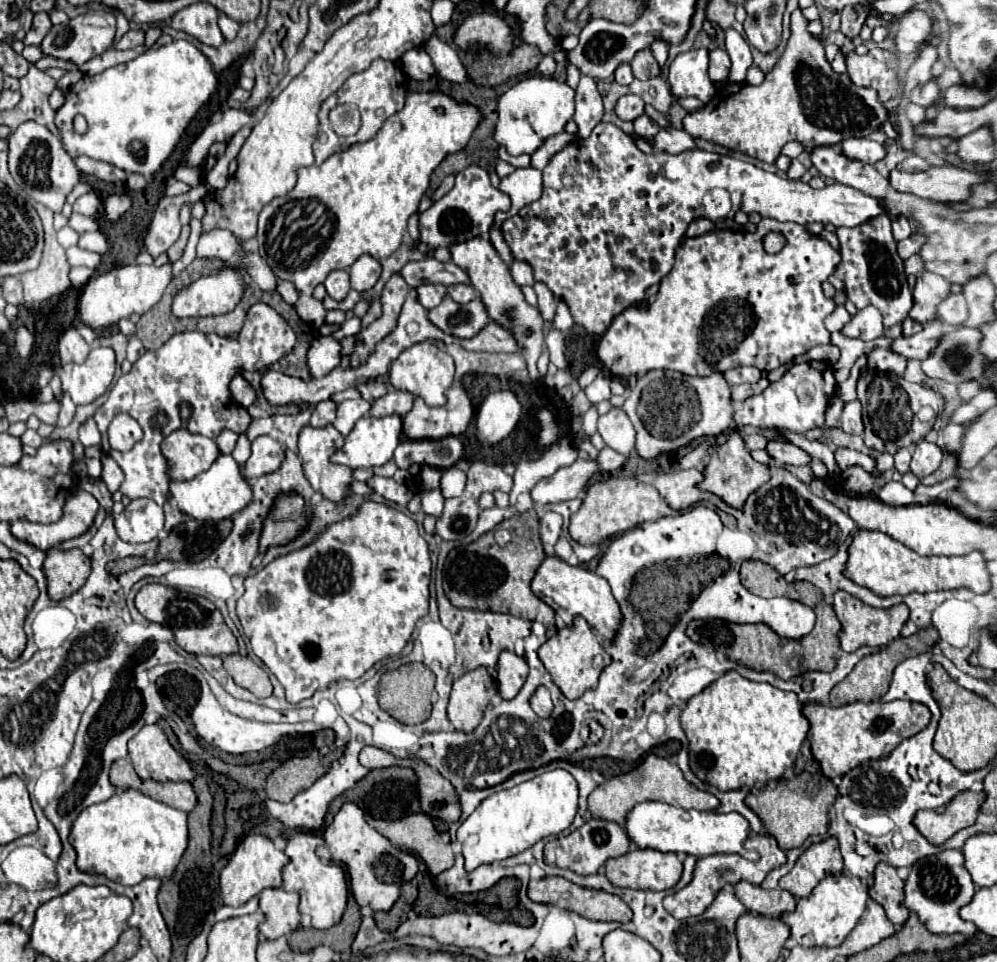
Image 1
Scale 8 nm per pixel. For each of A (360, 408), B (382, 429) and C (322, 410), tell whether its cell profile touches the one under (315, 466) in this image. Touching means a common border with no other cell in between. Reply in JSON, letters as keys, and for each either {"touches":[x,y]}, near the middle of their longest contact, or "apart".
{"A":{"touches":[338,431]},"B":{"touches":[339,463]},"C":{"touches":[320,426]}}

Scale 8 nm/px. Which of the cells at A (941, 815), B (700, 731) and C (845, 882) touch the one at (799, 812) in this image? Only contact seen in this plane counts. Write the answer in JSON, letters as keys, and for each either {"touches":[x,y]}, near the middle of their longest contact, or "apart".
{"A":"apart","B":{"touches":[768,784]},"C":"apart"}

